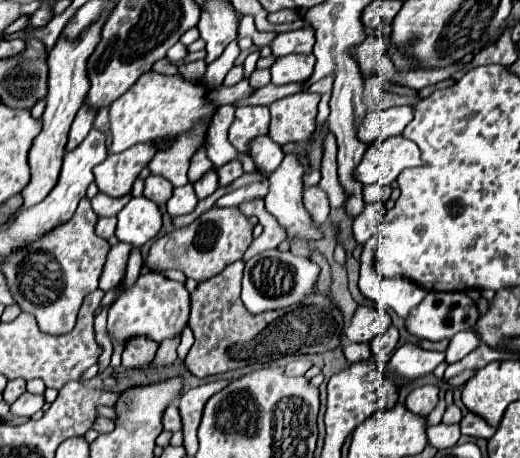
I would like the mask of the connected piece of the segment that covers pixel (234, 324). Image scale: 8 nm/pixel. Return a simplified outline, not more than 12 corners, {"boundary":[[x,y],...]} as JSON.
{"boundary":[[243,261],[191,293],[197,377],[323,353],[343,315],[313,293],[249,315]]}

